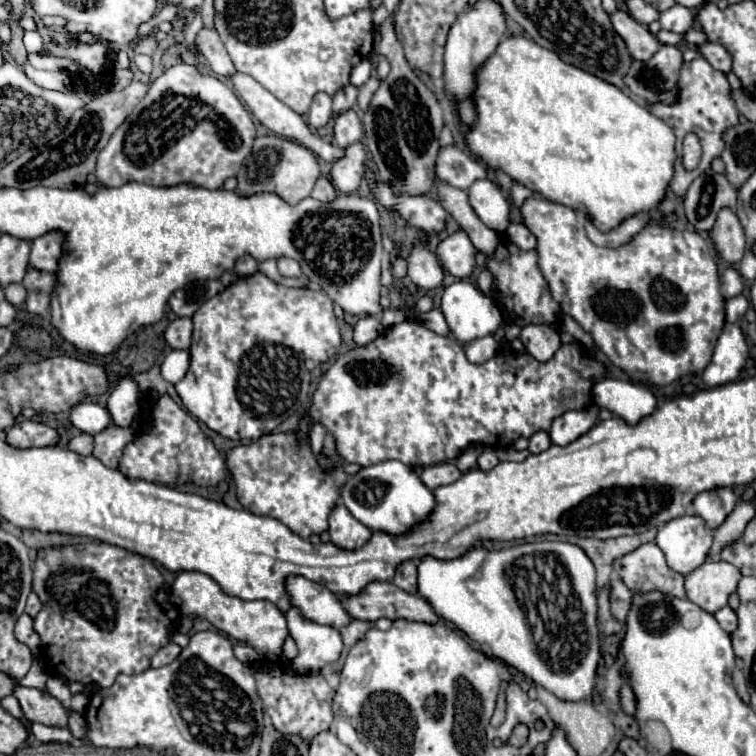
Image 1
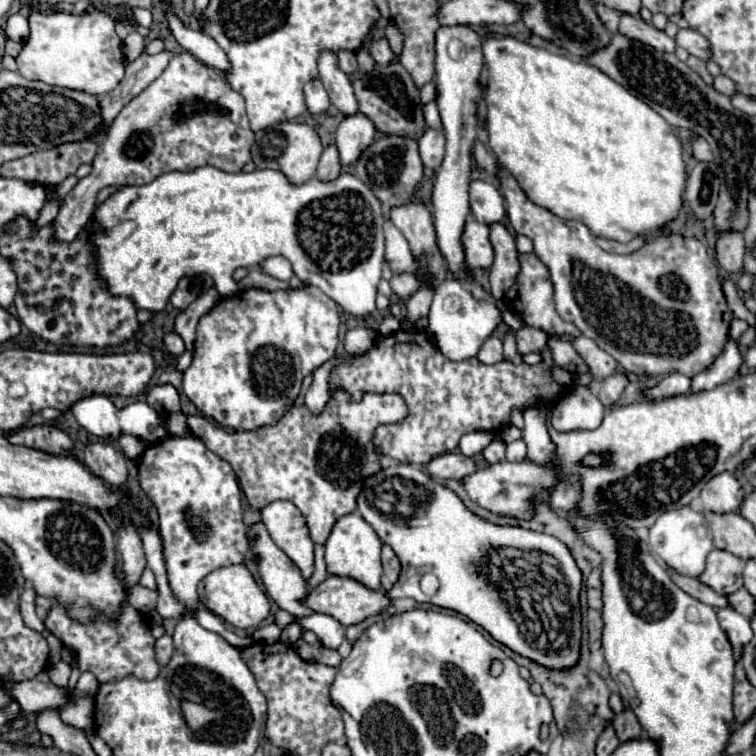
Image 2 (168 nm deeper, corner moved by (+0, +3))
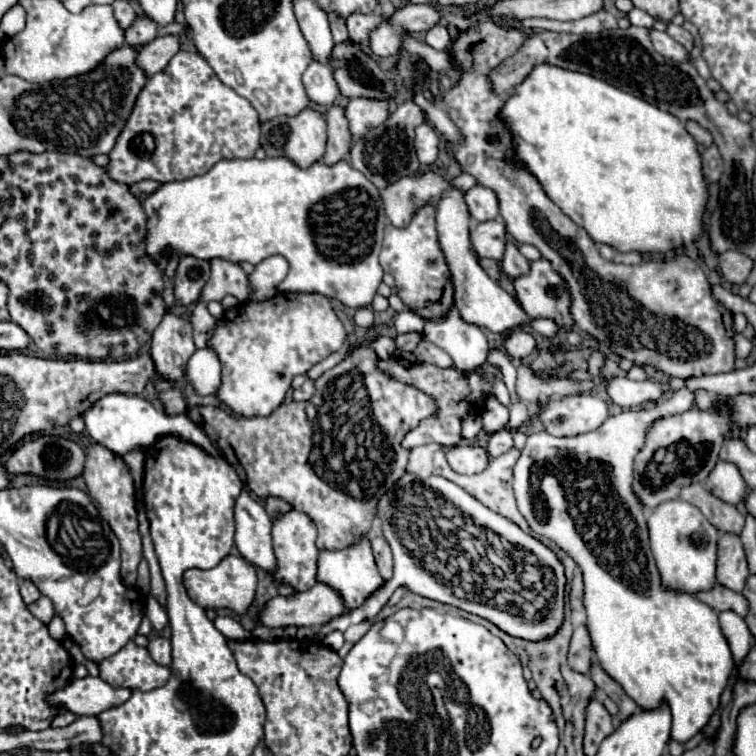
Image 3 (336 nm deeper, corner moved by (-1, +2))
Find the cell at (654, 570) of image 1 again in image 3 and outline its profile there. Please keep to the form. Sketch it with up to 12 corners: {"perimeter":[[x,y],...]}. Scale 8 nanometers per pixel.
{"perimeter":[[724,585],[698,593],[700,601],[716,611],[748,613],[748,601]]}

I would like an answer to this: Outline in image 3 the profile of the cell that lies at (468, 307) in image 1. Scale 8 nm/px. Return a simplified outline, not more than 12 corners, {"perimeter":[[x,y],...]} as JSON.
{"perimeter":[[454,307],[426,321],[422,337],[442,347],[462,373],[488,357],[488,339]]}

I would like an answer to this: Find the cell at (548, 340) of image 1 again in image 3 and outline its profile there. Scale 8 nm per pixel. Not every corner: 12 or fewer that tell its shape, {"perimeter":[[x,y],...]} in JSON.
{"perimeter":[[514,329],[504,351],[512,359],[528,357],[536,347],[530,333]]}

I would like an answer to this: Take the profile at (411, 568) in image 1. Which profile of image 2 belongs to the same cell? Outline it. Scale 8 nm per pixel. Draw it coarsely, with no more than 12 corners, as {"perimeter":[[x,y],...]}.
{"perimeter":[[383,546],[381,586],[391,590],[401,574],[393,548]]}

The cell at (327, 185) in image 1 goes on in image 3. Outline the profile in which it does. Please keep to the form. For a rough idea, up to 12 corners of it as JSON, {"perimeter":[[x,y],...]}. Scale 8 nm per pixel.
{"perimeter":[[340,105],[328,107],[326,165],[348,157],[352,135]]}

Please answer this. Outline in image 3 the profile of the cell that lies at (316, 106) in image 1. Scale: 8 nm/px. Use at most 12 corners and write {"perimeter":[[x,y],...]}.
{"perimeter":[[316,59],[304,71],[310,101],[332,105],[340,93],[332,71]]}

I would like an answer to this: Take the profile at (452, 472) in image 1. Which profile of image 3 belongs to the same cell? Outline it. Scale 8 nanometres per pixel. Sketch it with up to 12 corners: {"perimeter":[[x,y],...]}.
{"perimeter":[[454,445],[446,453],[456,473],[486,469],[488,451],[476,445]]}

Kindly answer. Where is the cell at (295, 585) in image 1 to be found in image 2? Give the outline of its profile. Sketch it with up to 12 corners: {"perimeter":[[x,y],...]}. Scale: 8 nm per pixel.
{"perimeter":[[249,526],[257,536],[251,550],[267,594],[281,610],[309,616],[305,606],[309,580],[265,532]]}

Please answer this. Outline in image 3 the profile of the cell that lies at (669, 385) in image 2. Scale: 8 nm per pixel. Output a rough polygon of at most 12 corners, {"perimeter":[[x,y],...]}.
{"perimeter":[[608,379],[608,393],[622,409],[660,399],[662,391],[684,387],[668,383]]}

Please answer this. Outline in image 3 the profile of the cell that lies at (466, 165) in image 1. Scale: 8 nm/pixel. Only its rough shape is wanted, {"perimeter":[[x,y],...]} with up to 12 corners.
{"perimeter":[[428,123],[418,125],[414,151],[422,165],[438,157],[440,139]]}

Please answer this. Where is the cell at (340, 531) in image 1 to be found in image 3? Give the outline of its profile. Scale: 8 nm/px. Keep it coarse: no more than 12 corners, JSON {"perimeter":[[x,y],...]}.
{"perimeter":[[368,537],[320,551],[316,579],[360,607],[386,583]]}

